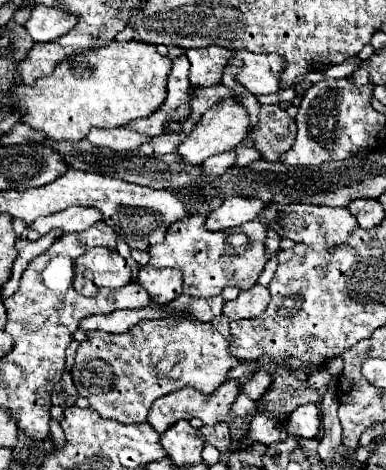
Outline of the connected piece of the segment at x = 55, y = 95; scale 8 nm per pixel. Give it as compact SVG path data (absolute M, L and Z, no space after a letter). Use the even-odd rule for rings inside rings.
M128 42L128 44L116 44L104 46L100 50L90 50L86 56L76 56L60 62L56 70L36 80L32 86L18 86L16 94L22 94L22 100L16 100L16 110L20 114L20 120L30 124L34 130L44 132L48 140L82 140L86 138L88 130L92 126L96 128L118 128L128 124L136 118L148 118L152 112L156 112L164 98L166 98L166 80L172 68L172 60L160 56L156 52L156 46L144 44L144 42Z

